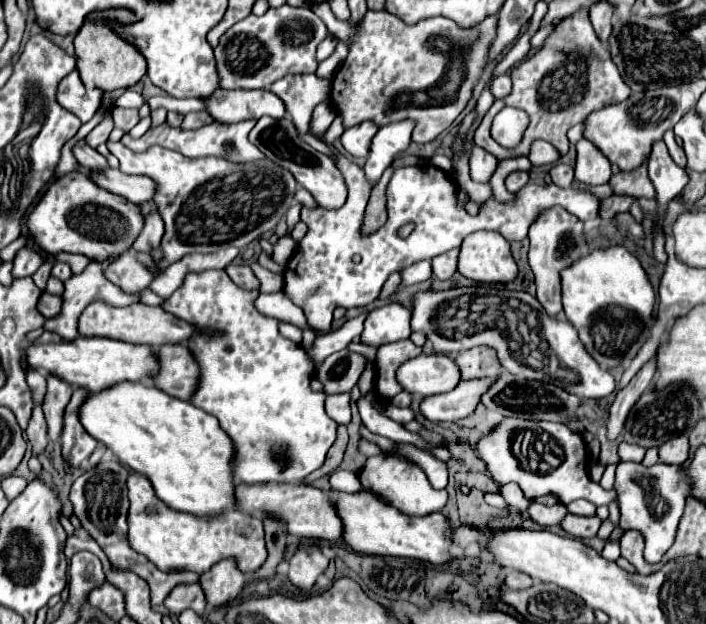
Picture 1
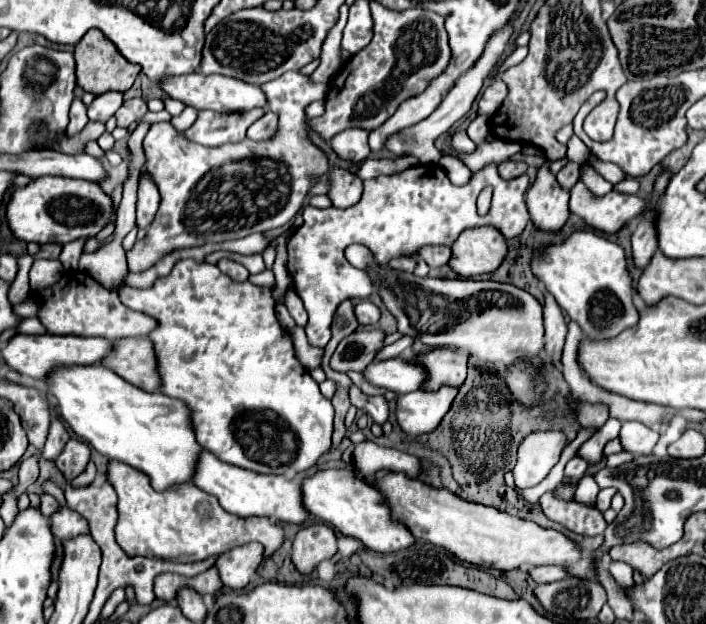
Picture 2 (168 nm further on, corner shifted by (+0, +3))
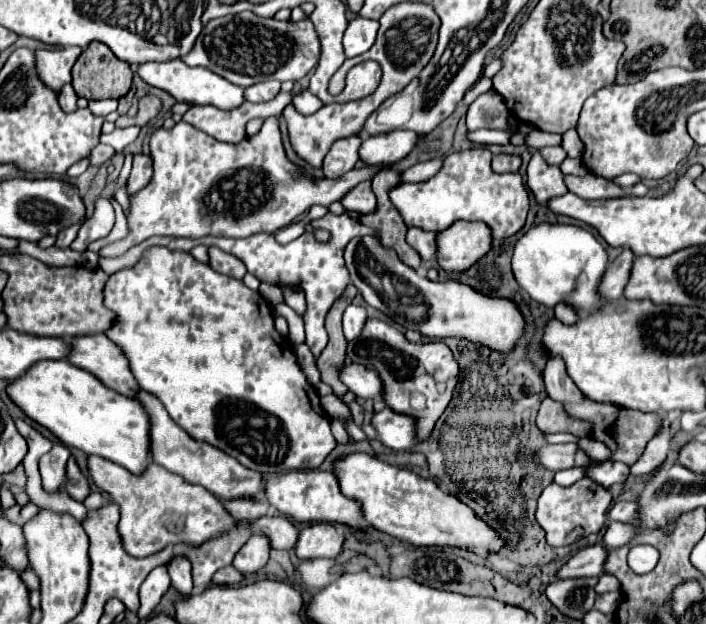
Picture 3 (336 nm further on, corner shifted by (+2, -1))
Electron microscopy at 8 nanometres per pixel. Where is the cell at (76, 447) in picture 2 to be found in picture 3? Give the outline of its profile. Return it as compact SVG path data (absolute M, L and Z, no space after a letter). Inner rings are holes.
M71 456L69 458L69 462L67 462L67 480L65 480L65 492L71 496L71 498L75 498L75 500L79 500L79 502L83 502L85 500L85 496L89 494L89 480L85 478L85 474L81 472L81 468L77 466L77 462L75 462L75 458Z

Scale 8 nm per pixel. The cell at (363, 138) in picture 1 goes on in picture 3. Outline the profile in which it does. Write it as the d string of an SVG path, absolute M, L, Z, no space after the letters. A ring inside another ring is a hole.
M349 136L333 142L331 150L327 152L323 160L323 172L327 178L339 178L352 170L359 160L359 148L361 148L361 138L359 136Z

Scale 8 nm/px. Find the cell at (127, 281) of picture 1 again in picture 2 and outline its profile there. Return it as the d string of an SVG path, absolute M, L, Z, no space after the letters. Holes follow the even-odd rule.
M287 72L271 82L265 82L261 90L267 96L267 108L279 116L277 134L263 142L253 142L245 138L239 144L209 148L189 142L181 132L177 132L171 126L171 122L155 122L151 126L143 142L147 156L145 170L151 172L159 188L161 204L147 230L147 236L143 240L137 240L135 246L127 252L127 266L131 272L147 270L165 252L175 248L203 246L205 242L225 242L225 240L245 238L253 232L267 232L271 228L279 228L287 224L303 208L309 190L329 170L327 156L307 138L309 128L305 124L307 116L303 108L309 104L309 76L303 76L299 72Z

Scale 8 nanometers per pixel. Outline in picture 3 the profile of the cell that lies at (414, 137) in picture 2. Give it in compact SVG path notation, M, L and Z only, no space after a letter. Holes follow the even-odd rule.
M393 130L381 136L371 136L363 140L359 156L365 164L395 164L409 156L417 146L417 132Z

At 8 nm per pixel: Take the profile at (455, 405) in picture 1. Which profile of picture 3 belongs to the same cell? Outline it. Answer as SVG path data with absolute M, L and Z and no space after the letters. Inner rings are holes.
M381 410L371 422L377 428L379 440L391 450L409 450L417 444L417 420L395 410Z

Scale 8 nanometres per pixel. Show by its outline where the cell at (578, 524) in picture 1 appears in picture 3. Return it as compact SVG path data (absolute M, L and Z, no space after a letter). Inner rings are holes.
M583 478L581 482L575 482L569 488L557 486L555 482L549 484L539 496L537 506L537 522L547 532L549 546L567 546L589 534L597 534L605 524L605 512L611 504L611 498L613 496L603 486L589 478Z

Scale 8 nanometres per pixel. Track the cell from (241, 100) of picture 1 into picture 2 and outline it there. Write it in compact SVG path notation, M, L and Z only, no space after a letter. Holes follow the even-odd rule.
M183 74L183 76L165 76L159 82L159 88L165 90L171 98L181 100L187 106L193 106L197 110L215 110L215 112L243 112L243 110L251 110L255 106L265 108L267 100L265 94L261 92L261 88L251 86L247 82L239 82L237 78L229 78L229 76L221 76L221 74Z

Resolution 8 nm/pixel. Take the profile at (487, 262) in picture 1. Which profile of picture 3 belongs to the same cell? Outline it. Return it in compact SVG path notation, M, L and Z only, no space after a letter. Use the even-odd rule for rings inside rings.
M455 222L437 234L437 264L445 272L465 272L493 248L485 222Z

